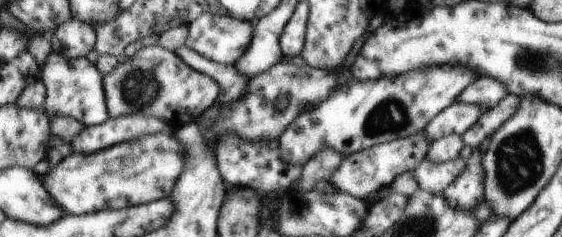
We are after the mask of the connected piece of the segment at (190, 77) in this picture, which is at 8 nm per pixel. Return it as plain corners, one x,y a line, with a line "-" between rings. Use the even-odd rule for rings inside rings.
156,45
142,47
105,75
101,75
101,85
105,98
105,107
109,117
120,117
128,113
142,113
163,120
166,124
186,124
202,116
220,95
220,84
209,75
194,70
180,56
165,47

